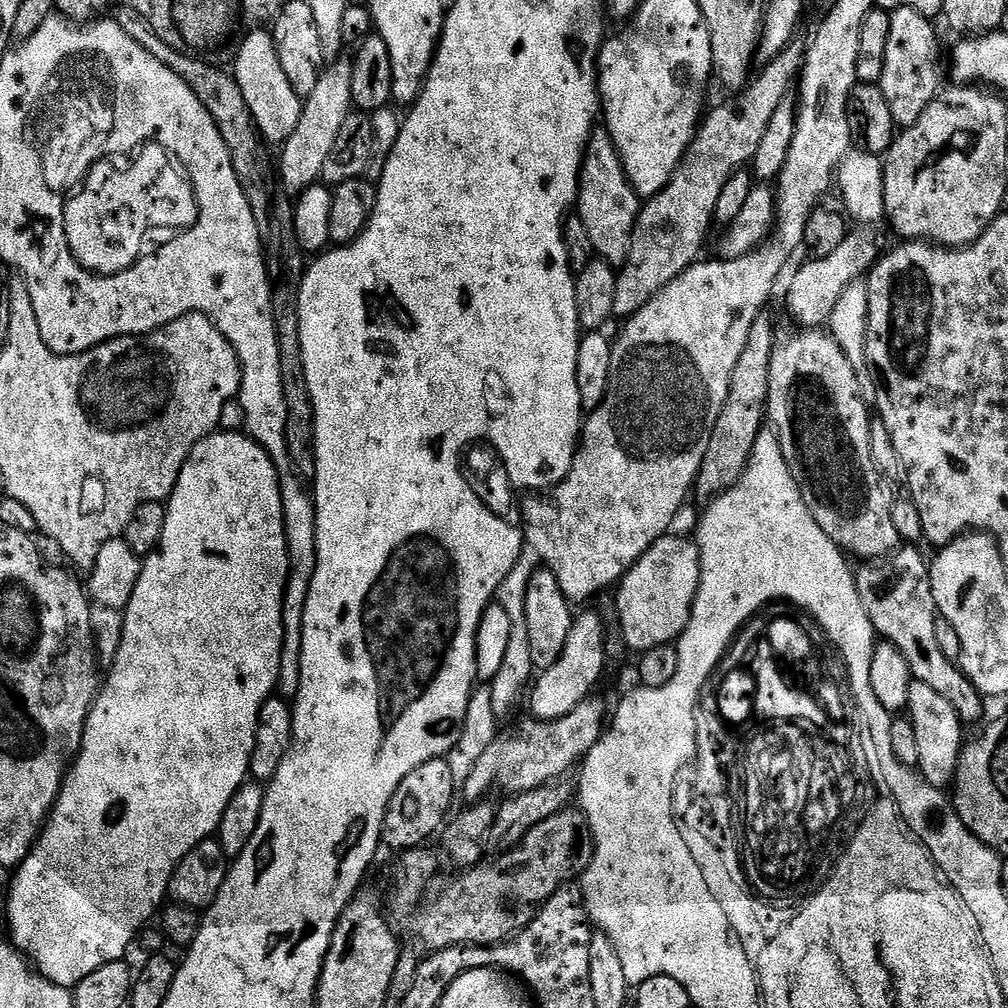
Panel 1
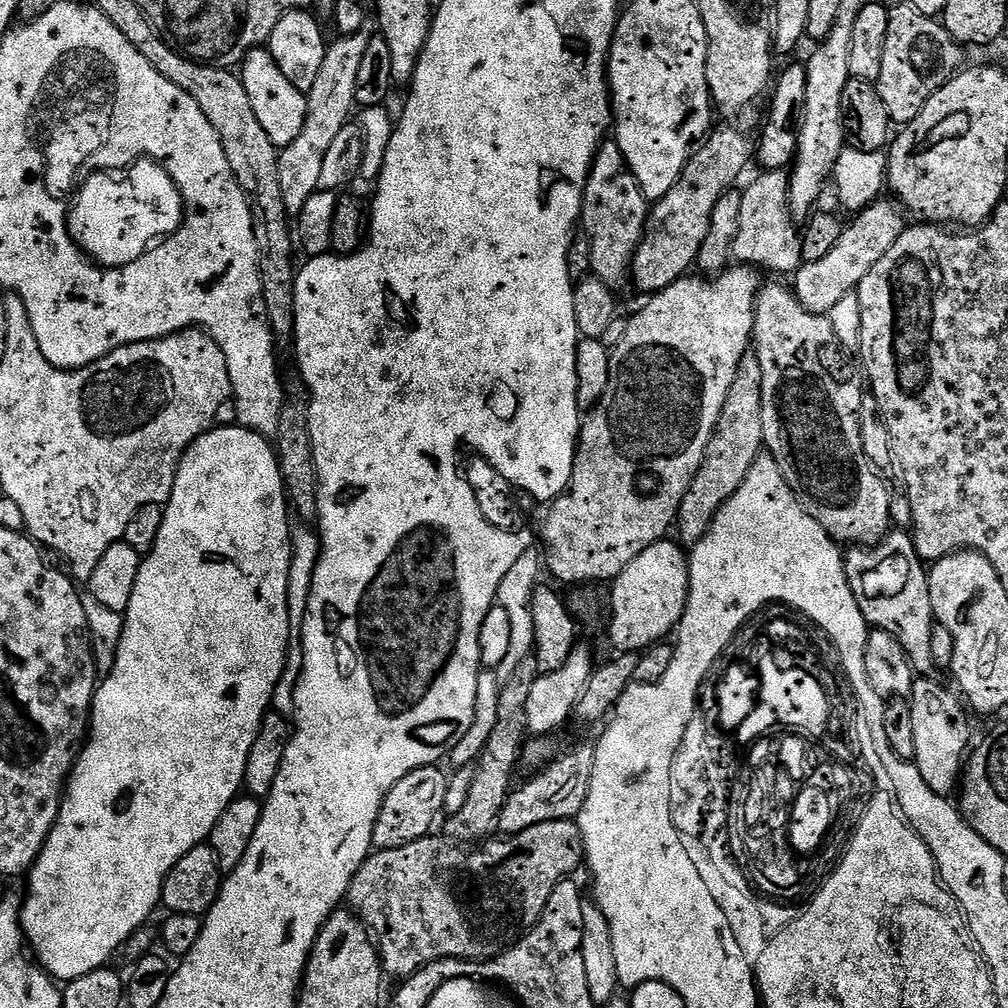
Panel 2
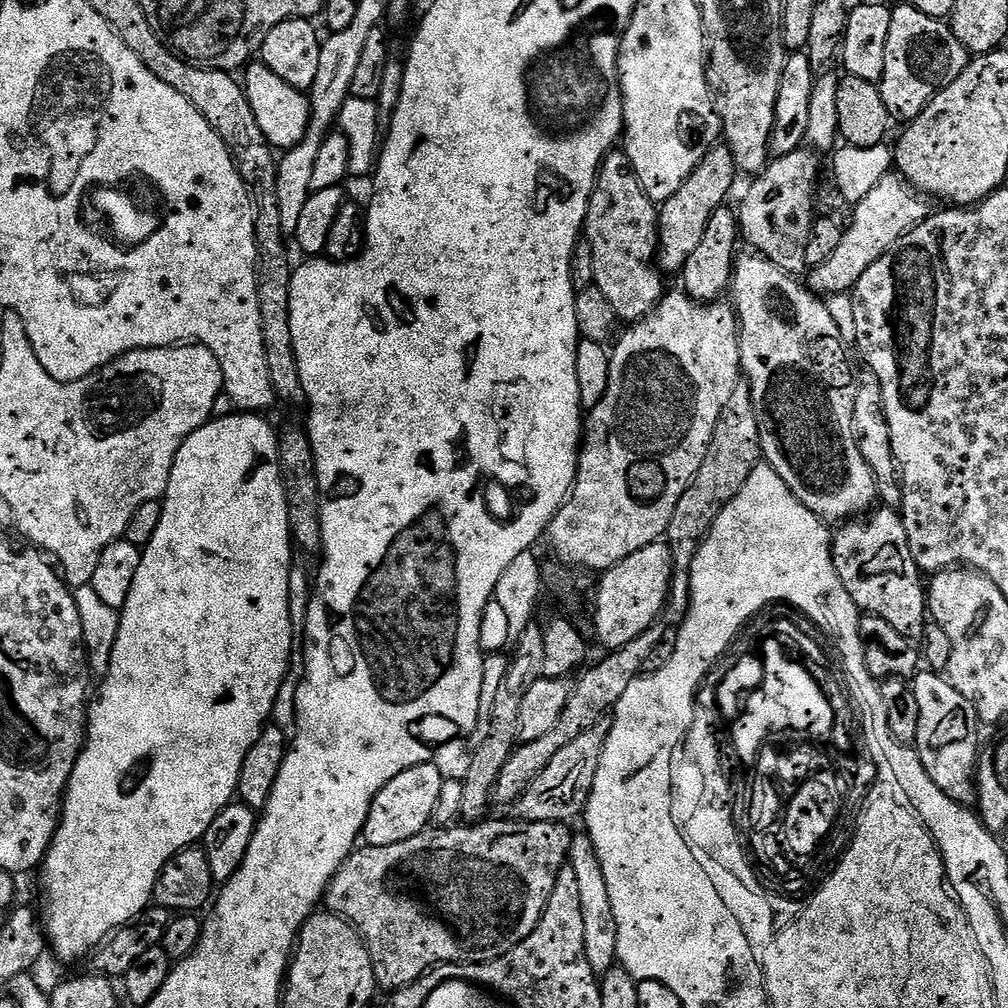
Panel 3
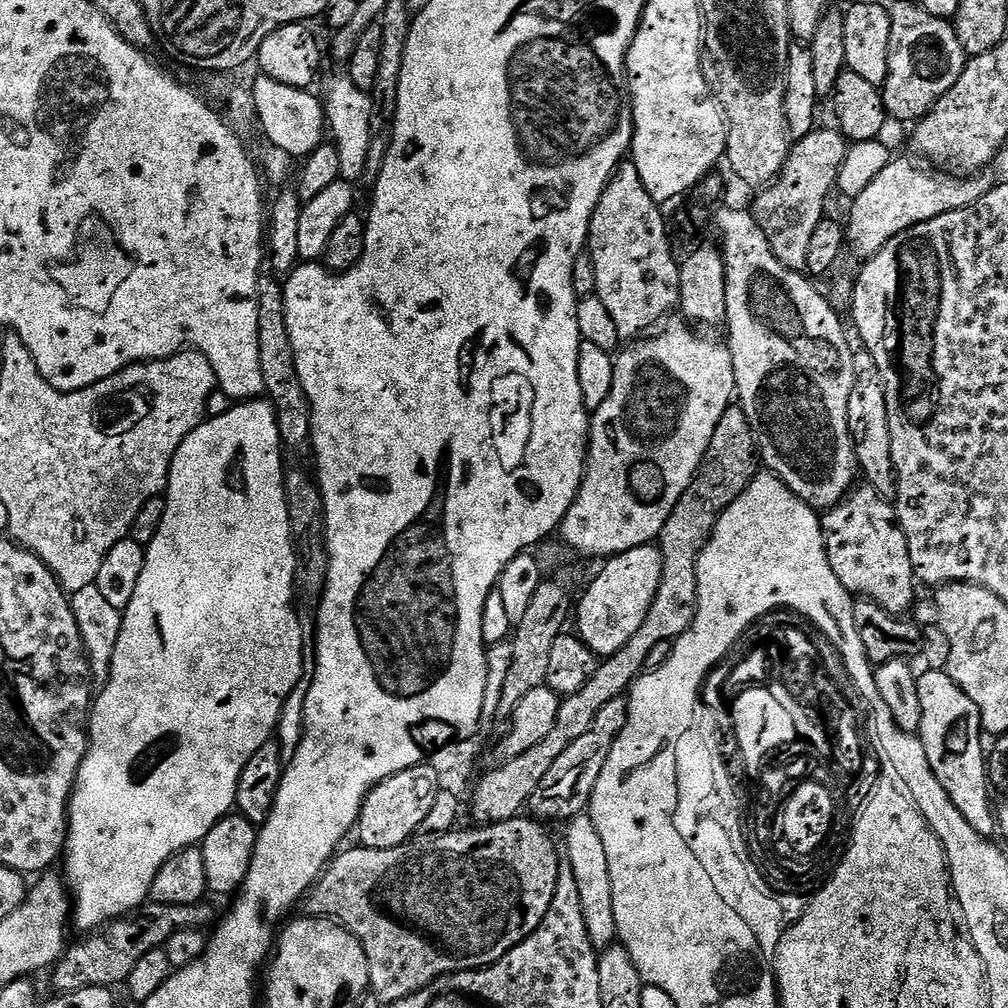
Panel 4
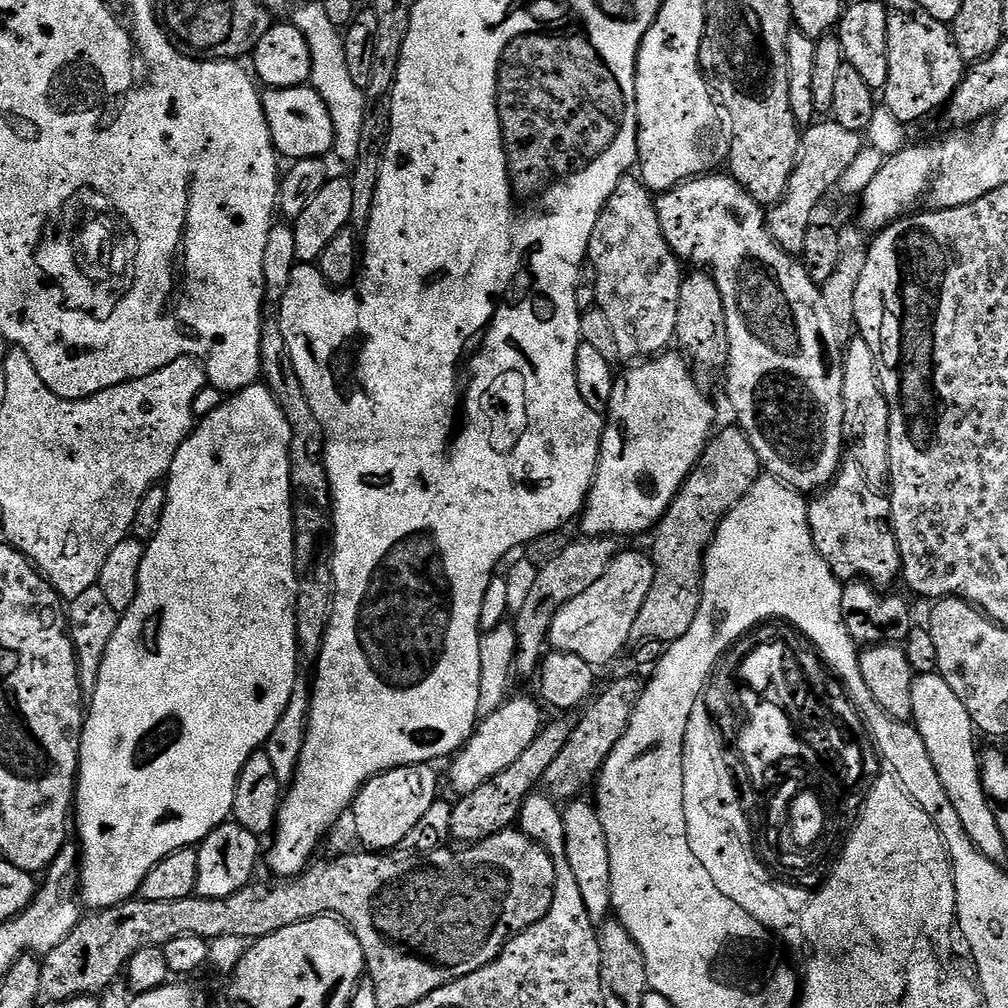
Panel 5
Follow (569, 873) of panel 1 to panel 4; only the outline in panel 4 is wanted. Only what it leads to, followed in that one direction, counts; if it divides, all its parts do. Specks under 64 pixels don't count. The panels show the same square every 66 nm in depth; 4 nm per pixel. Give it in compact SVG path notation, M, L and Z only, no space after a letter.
M517 818L497 824L471 826L472 828L466 829L465 832L451 830L440 835L428 834L424 836L425 840L413 838L408 843L399 844L393 848L345 847L343 851L332 857L332 863L324 869L320 879L312 885L312 890L306 897L307 915L312 918L335 920L347 932L358 938L362 950L366 950L368 986L371 995L377 996L386 1006L391 1006L394 1002L418 990L429 988L439 976L451 976L454 972L471 972L473 968L484 968L488 964L498 962L507 952L514 950L514 946L518 946L530 934L534 934L534 930L538 930L538 926L550 910L550 902L554 902L554 894L558 886L558 866L562 852L557 841L556 844L552 841L552 836L544 829L547 827L543 823L532 818L524 819Z

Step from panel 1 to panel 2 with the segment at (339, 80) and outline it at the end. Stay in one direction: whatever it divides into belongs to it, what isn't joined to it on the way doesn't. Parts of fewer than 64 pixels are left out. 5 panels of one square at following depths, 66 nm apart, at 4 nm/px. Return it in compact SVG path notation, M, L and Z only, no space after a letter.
M371 23L364 24L358 34L341 36L333 39L326 50L326 58L322 58L322 70L318 70L318 79L306 93L308 109L306 122L302 122L302 130L298 138L279 149L278 182L282 186L282 202L286 202L289 217L298 218L302 214L302 206L310 202L315 192L320 191L318 181L322 175L322 165L342 126L350 123L348 116L356 104L356 83L358 70L362 67L362 57L366 55L366 46L370 46L370 38L374 35Z

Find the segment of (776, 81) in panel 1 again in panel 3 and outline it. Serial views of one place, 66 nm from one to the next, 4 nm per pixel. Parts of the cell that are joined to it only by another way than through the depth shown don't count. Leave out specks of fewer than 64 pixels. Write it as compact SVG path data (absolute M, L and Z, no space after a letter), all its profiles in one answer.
M717 146L709 150L706 158L698 162L694 174L682 182L678 194L674 194L665 204L659 205L660 214L660 246L658 249L658 267L661 273L683 273L690 254L698 247L698 242L706 234L706 226L710 222L712 212L718 210L725 203L732 183L738 177L736 160L732 151L726 146Z

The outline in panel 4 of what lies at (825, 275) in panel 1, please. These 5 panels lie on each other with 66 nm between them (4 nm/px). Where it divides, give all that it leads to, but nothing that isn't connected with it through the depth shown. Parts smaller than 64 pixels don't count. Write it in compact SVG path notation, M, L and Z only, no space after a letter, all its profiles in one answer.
M889 159L886 170L862 190L851 201L852 209L846 219L846 244L856 256L861 256L861 261L867 262L872 256L890 242L890 238L898 238L906 230L918 226L922 222L930 222L930 218L938 218L938 214L950 214L954 210L962 210L978 198L982 198L994 187L994 180L984 176L988 174L976 174L971 178L958 178L955 180L952 174L939 176L936 172L927 172L908 160Z

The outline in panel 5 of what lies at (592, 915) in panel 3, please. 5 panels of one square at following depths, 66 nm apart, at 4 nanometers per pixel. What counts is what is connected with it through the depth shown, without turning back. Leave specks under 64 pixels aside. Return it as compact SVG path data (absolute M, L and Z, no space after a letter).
M577 798L563 809L566 826L566 858L570 862L570 870L574 878L578 881L578 891L582 894L582 902L586 902L586 910L590 918L594 922L603 922L609 919L612 912L610 850L600 821L600 813L591 803L589 804L584 798Z

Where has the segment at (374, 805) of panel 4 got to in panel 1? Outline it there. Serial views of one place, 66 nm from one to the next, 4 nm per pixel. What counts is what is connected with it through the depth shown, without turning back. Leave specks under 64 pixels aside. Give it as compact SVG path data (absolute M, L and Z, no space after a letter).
M447 759L431 760L418 770L406 774L406 778L398 786L394 798L390 798L386 818L384 819L383 843L396 848L397 853L408 851L409 848L419 848L429 843L432 835L443 829L450 813L453 811L452 799L458 792L454 774L450 774Z

